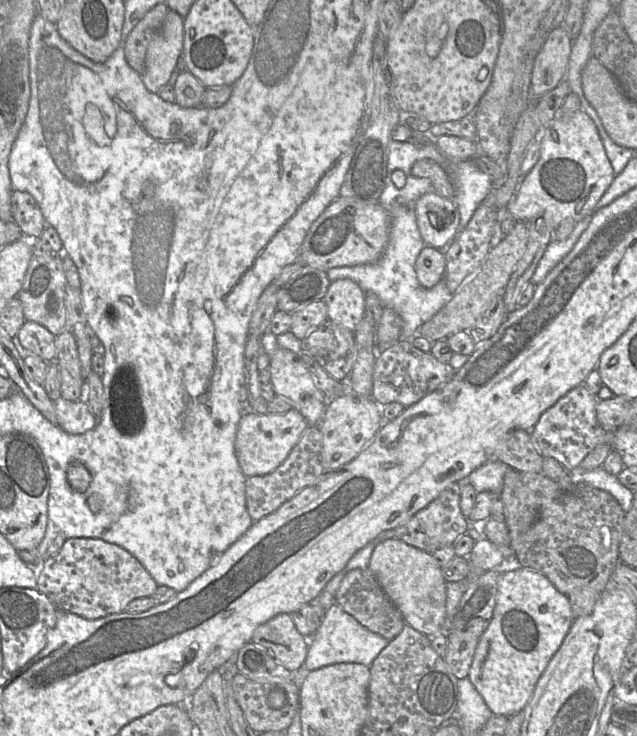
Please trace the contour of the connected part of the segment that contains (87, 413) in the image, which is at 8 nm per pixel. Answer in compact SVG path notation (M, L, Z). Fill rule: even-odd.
M60 397L54 401L57 425L64 432L72 435L84 434L97 426L97 419L87 402L69 401Z

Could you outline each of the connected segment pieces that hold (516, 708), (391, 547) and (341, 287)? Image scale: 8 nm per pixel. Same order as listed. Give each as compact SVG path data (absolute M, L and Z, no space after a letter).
M514 557L496 569L500 572L497 601L493 616L479 638L467 678L494 716L510 717L522 713L530 701L537 681L563 643L574 617L568 596L559 592L541 572L518 566Z
M389 538L376 545L368 569L407 625L429 637L446 632L446 581L432 554L396 538Z
M351 279L332 281L323 301L328 319L352 332L365 317L365 291Z

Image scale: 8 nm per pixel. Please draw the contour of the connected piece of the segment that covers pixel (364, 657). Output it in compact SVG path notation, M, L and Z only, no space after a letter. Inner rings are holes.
M333 603L323 615L319 627L309 640L304 667L313 671L339 663L358 663L370 667L389 640L362 626L353 616L346 613L337 603Z

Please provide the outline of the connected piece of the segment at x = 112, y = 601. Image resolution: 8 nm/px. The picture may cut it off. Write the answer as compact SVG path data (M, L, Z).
M68 538L59 552L49 557L37 576L37 589L46 595L59 611L77 614L86 619L97 619L125 611L132 600L150 597L158 584L144 566L123 547L98 538Z

